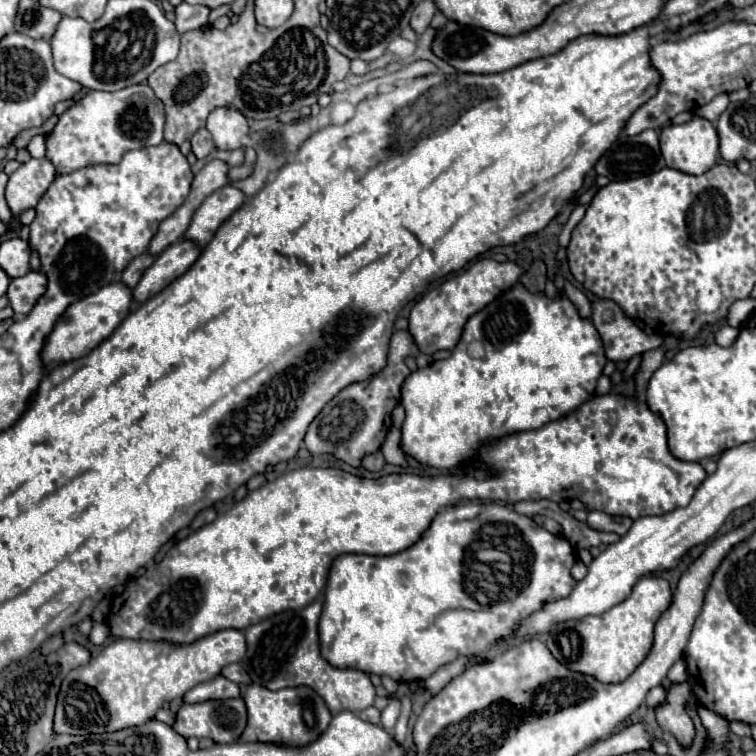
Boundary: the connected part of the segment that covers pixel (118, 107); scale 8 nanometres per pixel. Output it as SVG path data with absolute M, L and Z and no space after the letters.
M147 84L127 86L117 92L91 90L59 116L55 130L47 136L47 158L59 174L71 174L97 162L119 162L129 150L157 146L163 140L163 124L165 112Z

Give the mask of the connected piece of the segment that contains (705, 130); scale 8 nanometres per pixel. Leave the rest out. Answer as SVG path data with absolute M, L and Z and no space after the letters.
M695 116L689 122L679 124L679 126L677 124L665 126L659 132L659 142L661 142L661 154L665 158L665 164L669 168L675 168L675 170L681 170L681 172L693 174L693 176L699 176L699 174L707 172L719 156L717 128L707 118L701 118L701 116Z

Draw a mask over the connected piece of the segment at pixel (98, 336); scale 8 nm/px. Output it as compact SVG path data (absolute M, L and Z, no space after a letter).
M123 282L109 284L99 292L71 304L67 312L59 318L51 336L45 342L45 348L41 352L43 362L45 364L71 362L73 358L81 358L81 354L89 354L93 346L99 346L123 322L123 318L131 312L131 304L133 304L133 290Z

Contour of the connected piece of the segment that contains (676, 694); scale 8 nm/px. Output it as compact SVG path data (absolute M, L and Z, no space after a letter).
M687 682L679 684L679 686L667 684L665 688L667 688L667 704L659 706L655 710L657 722L663 732L673 734L683 748L689 748L695 738L693 720L689 718L689 714L685 710L685 702L693 700L689 684Z

